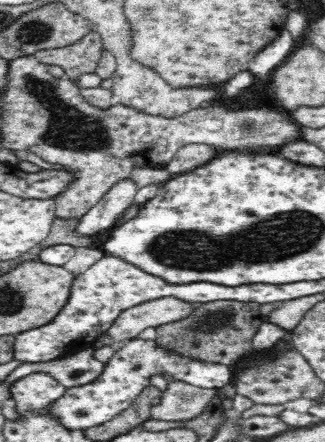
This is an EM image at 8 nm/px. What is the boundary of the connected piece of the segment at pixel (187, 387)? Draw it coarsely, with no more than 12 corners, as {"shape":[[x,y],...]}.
{"shape":[[167,377],[168,386],[150,416],[162,421],[200,415],[216,396]]}

